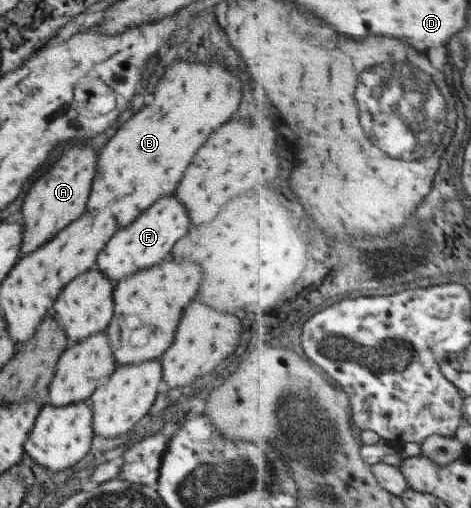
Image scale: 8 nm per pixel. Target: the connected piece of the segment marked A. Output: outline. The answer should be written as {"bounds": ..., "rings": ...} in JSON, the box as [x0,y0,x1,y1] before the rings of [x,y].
{"bounds":[19,143,97,257],"rings":[[[69,143],[67,147],[63,147],[63,151],[51,163],[51,167],[29,187],[21,207],[23,239],[20,243],[19,257],[43,245],[45,239],[51,239],[59,229],[63,229],[83,213],[91,179],[95,173],[95,157],[97,149],[93,147],[93,143]]]}

